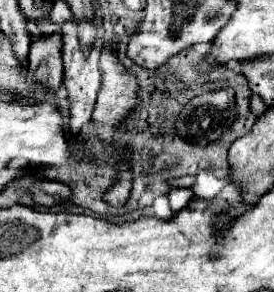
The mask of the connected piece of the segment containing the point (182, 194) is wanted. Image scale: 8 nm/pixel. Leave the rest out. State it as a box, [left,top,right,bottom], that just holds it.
[169,189,195,211]

